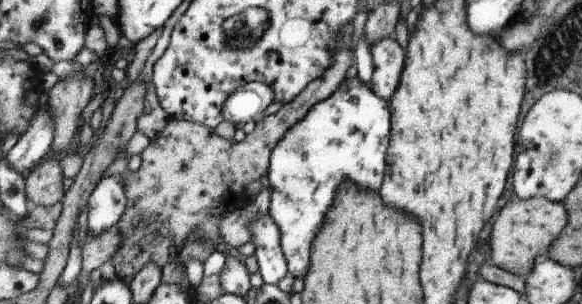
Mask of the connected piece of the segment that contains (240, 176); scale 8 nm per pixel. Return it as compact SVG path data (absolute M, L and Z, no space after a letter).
M352 22L337 40L332 68L322 78L313 80L292 103L286 103L277 113L264 117L243 141L227 139L206 125L174 118L158 138L150 141L140 154L140 168L123 182L127 207L118 224L121 247L112 261L128 284L146 263L166 266L168 262L178 262L183 265L188 258L203 262L216 251L217 245L223 243L221 220L233 209L242 209L248 204L244 189L250 182L262 176L268 178L271 156L280 139L308 115L315 104L330 98L348 79L354 59L354 29Z

